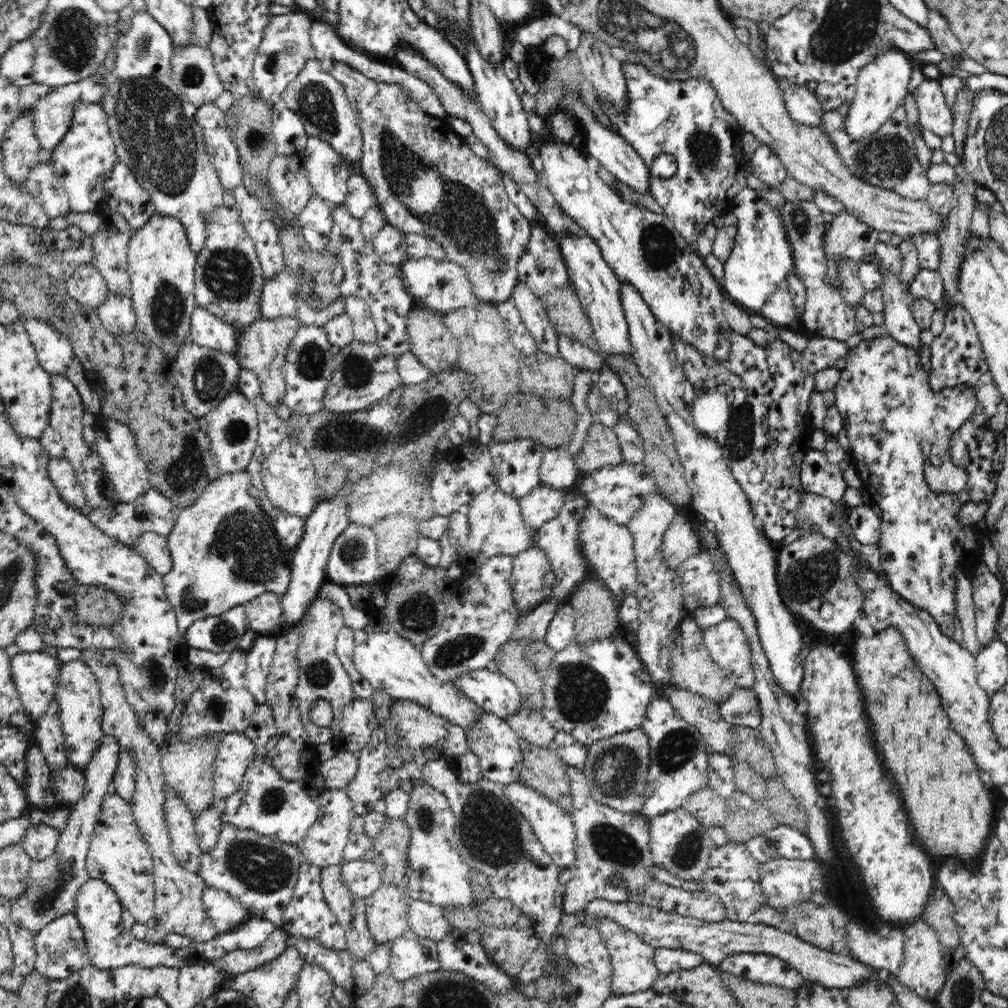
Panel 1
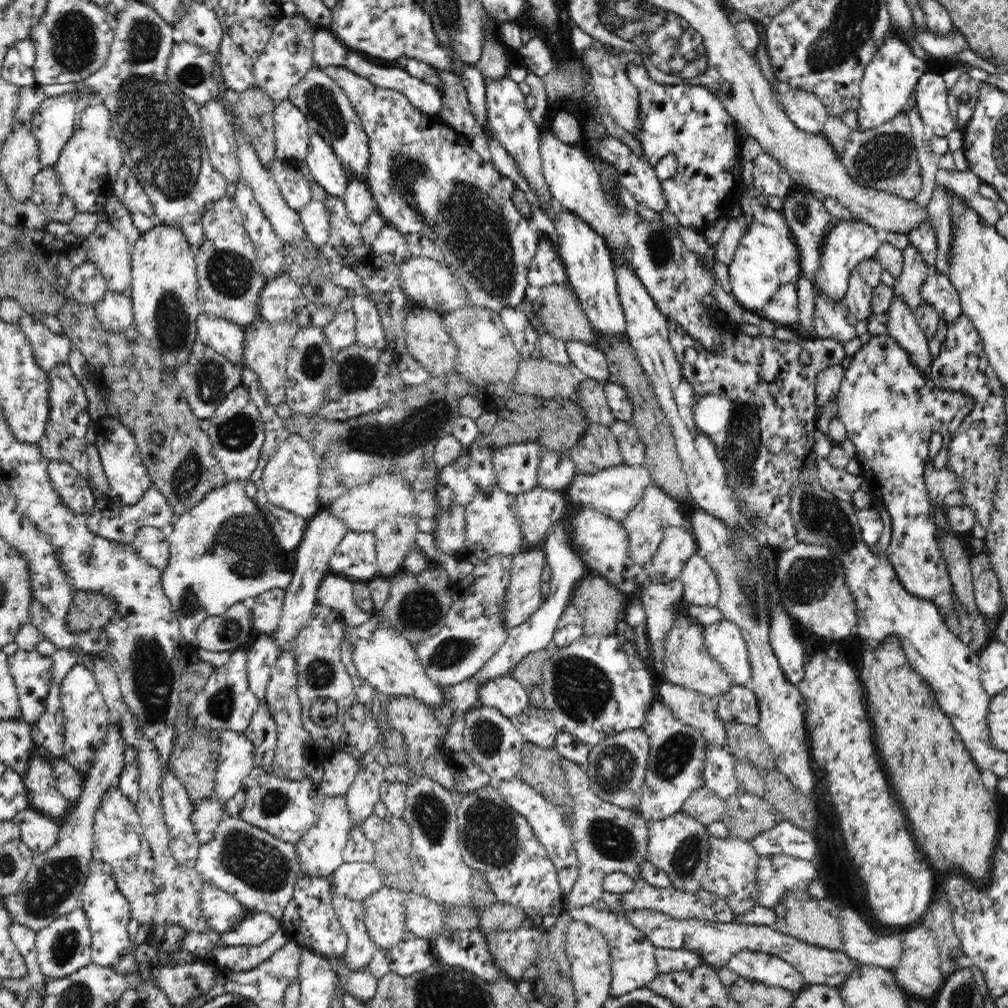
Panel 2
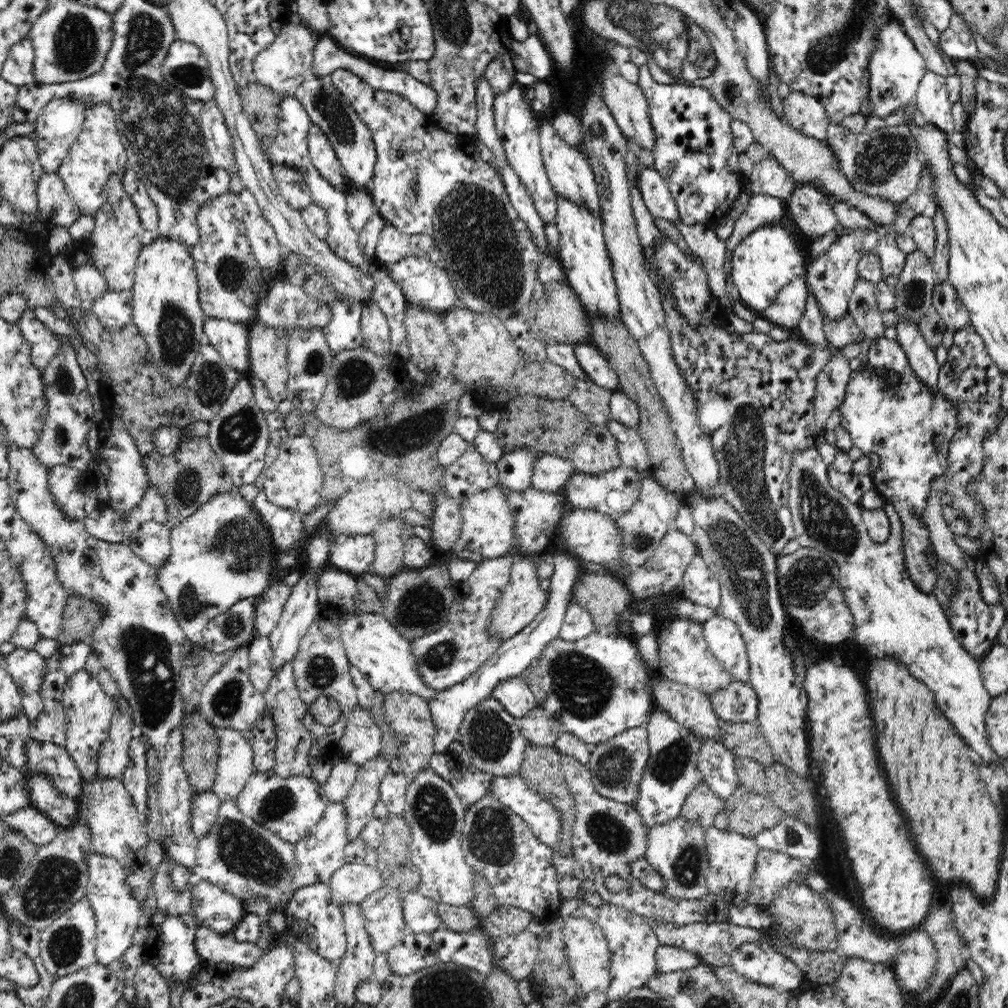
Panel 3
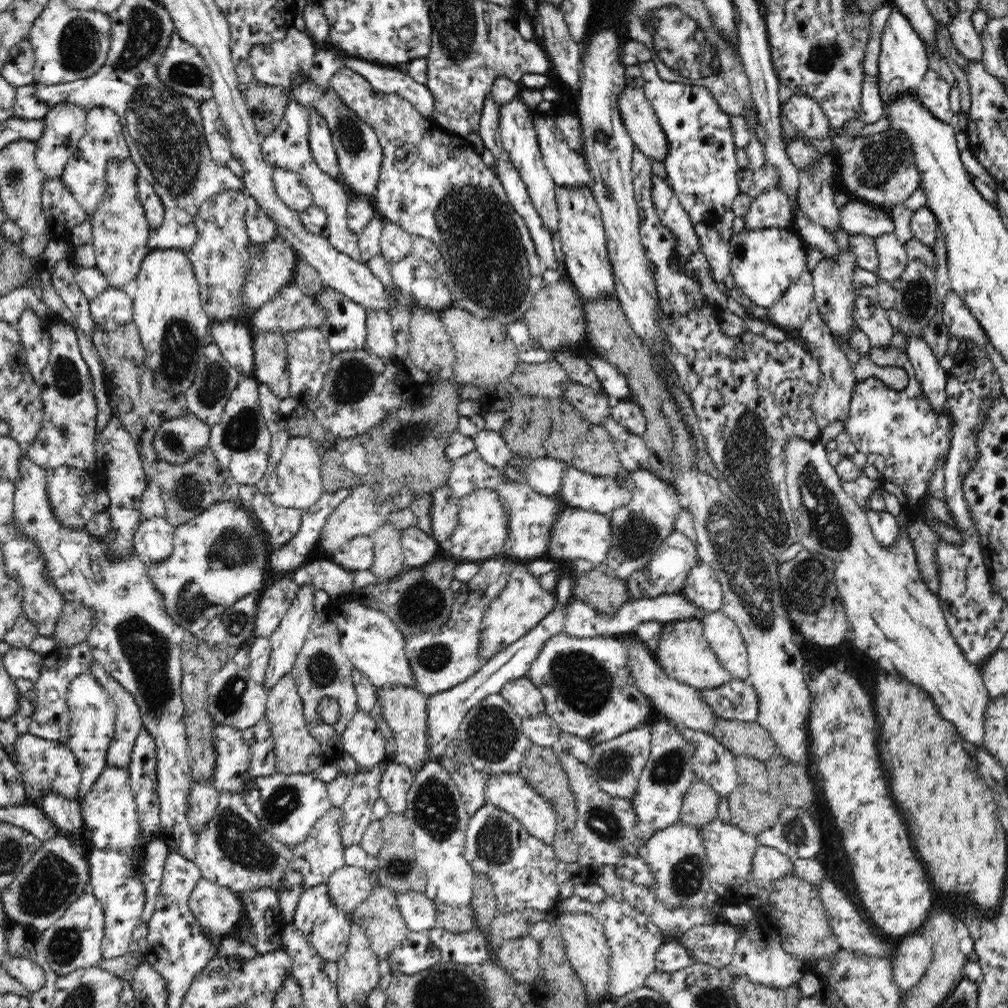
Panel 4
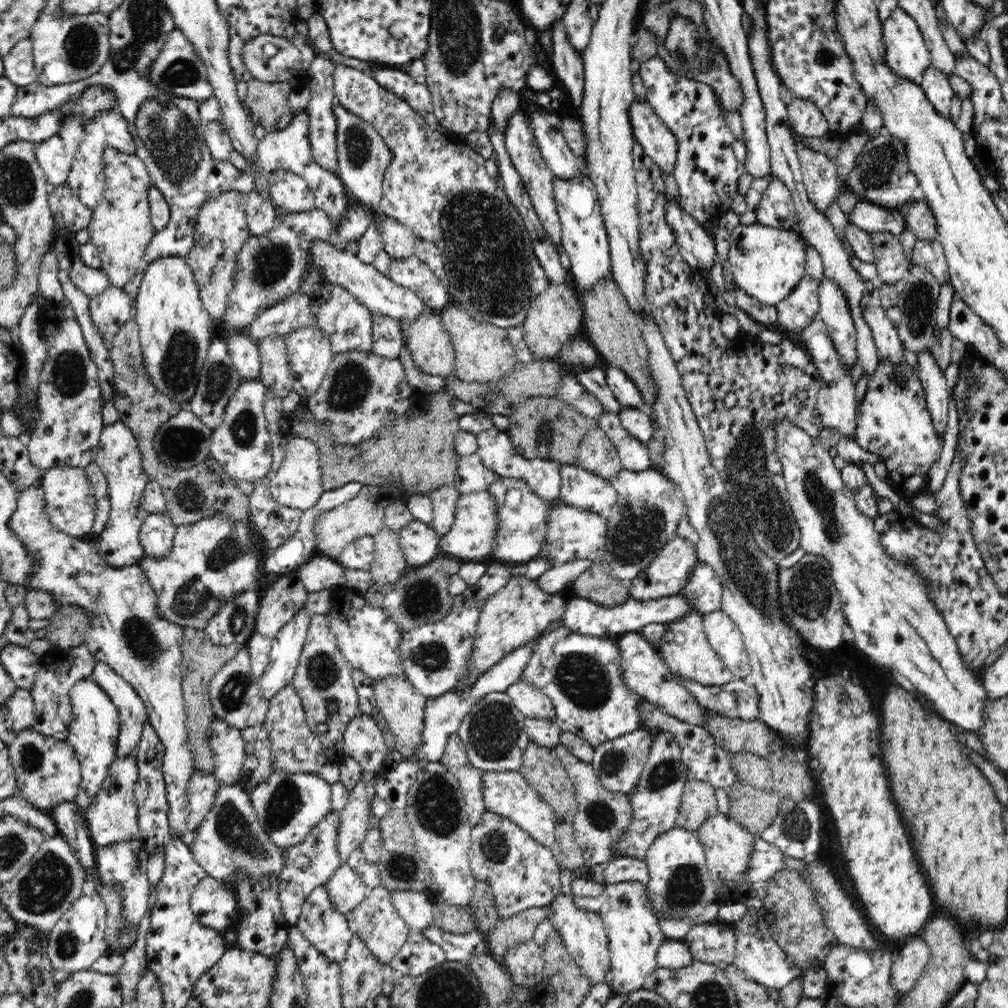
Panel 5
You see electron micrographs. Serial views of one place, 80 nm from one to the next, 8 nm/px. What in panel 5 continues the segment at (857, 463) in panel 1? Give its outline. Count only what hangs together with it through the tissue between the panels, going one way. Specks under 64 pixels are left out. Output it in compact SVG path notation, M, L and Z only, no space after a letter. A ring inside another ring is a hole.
M881 356L878 358L878 367L869 378L865 396L857 403L856 430L852 438L862 450L883 459L888 470L888 485L902 497L903 504L911 504L913 498L928 491L928 470L943 450L945 434L940 435L934 427L917 370L905 360L896 365ZM893 373L905 376L908 384L895 384L891 380Z

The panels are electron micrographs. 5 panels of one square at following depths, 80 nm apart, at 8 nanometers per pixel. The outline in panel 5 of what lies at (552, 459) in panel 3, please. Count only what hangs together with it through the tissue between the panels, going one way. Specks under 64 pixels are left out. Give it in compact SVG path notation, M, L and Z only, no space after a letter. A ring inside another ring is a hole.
M490 428L476 435L478 456L484 466L499 474L500 477L522 479L540 498L556 503L561 491L561 464L552 459L532 458L527 459L517 454L510 443L505 431L500 432L496 428Z

